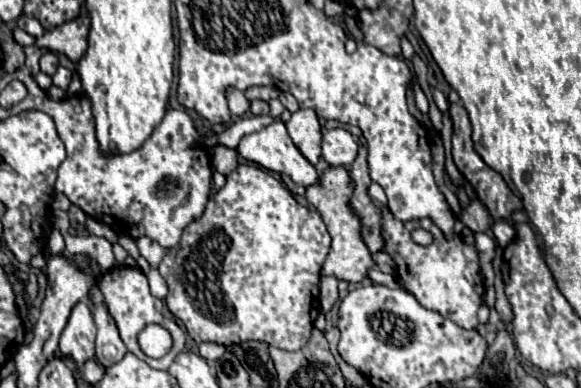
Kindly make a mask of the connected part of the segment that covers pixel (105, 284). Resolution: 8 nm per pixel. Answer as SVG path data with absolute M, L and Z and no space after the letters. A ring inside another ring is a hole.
M116 267L116 269L110 269L110 271L102 273L102 277L100 277L100 291L104 293L104 297L106 297L106 301L108 301L108 311L110 311L110 315L114 317L116 323L120 323L120 325L118 325L118 327L120 327L120 337L122 337L126 349L132 351L132 353L134 353L136 357L140 357L142 361L146 361L150 367L160 369L160 371L166 371L166 369L170 367L170 363L174 361L174 357L184 349L184 339L186 339L186 335L184 335L184 331L176 325L174 319L168 319L168 317L164 315L164 301L160 303L160 299L152 297L152 293L150 293L150 289L148 289L148 279L146 279L146 275L144 275L140 269L134 269L134 267ZM150 323L164 323L164 327L172 333L174 347L172 347L172 351L168 353L168 357L152 359L152 357L148 357L148 355L142 353L142 349L140 349L140 345L138 345L138 333L140 333L146 325L150 325Z

